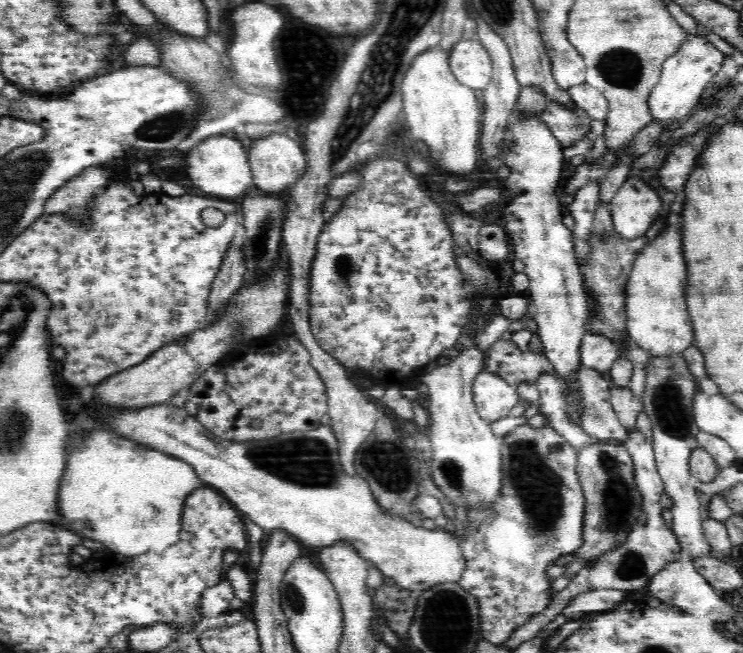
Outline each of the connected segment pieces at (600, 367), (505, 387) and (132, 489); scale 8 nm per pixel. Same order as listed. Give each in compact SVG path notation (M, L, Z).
M586 332L580 348L580 362L582 365L593 368L602 374L608 372L613 362L616 362L620 356L621 354L618 352L614 341Z
M486 370L477 374L472 392L478 416L489 423L508 416L519 400L515 387L510 386L498 373L492 374Z
M99 428L98 430L94 430L94 432L90 432L90 434L86 434L86 436L82 436L82 438L78 438L78 442L75 442L74 438L74 443L76 443L76 452L70 456L68 466L64 468L63 478L60 480L59 493L57 495L58 519L60 519L58 527L60 529L65 528L79 538L98 540L104 546L108 546L110 550L114 550L118 554L124 554L124 556L138 556L138 554L150 552L156 544L174 544L174 542L178 542L184 500L190 496L192 490L196 490L198 486L204 486L197 472L194 471L194 468L189 463L175 458L175 456L165 454L165 452L153 450L148 445L136 443L128 437L124 439L124 437L114 436L114 433L110 436L110 434L104 432L104 428Z

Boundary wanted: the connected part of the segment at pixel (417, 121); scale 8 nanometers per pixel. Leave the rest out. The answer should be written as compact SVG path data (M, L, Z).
M440 49L424 52L414 60L402 79L401 117L412 126L412 136L430 142L430 154L436 164L456 176L470 176L480 157L480 118L474 89L458 82L449 65L449 55Z

